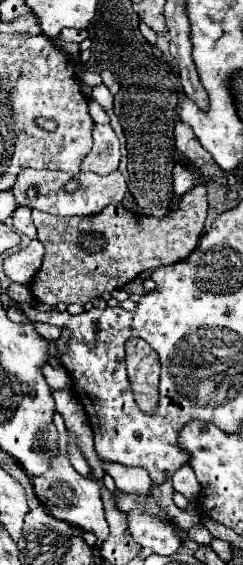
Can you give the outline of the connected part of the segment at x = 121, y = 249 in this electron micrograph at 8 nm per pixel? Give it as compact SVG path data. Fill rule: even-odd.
M205 184L193 186L181 200L179 210L167 218L137 216L121 204L111 204L95 216L51 216L33 210L39 240L45 246L43 266L31 282L31 292L43 304L87 304L103 292L123 288L143 270L155 270L187 258L199 242L207 216Z

